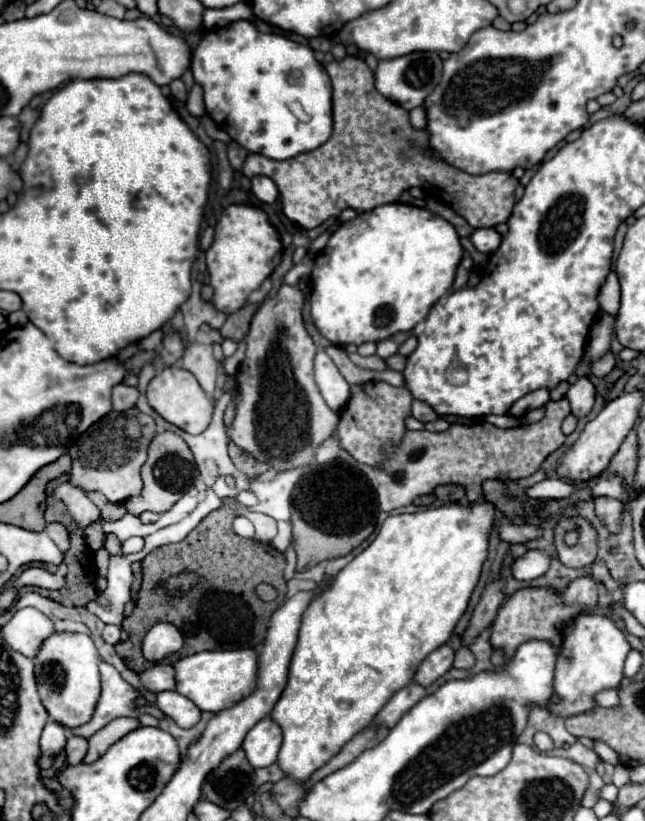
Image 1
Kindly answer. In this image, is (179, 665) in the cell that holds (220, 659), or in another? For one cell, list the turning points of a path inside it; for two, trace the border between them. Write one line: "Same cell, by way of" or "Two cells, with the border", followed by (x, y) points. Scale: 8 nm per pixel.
Same cell, by way of (194, 662)

